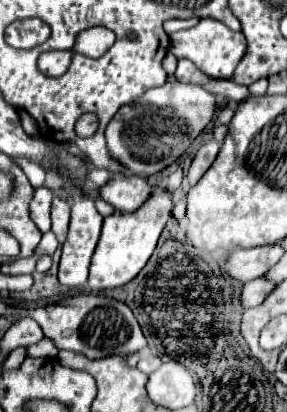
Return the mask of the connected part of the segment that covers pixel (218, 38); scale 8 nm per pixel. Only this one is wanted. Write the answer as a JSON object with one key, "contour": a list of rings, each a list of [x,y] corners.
{"contour":[[[203,18],[197,26],[181,30],[171,38],[173,38],[173,54],[177,58],[191,60],[203,74],[211,78],[231,78],[233,70],[237,68],[237,62],[245,56],[245,46],[247,46],[243,32],[233,32],[225,24],[213,18]]]}

